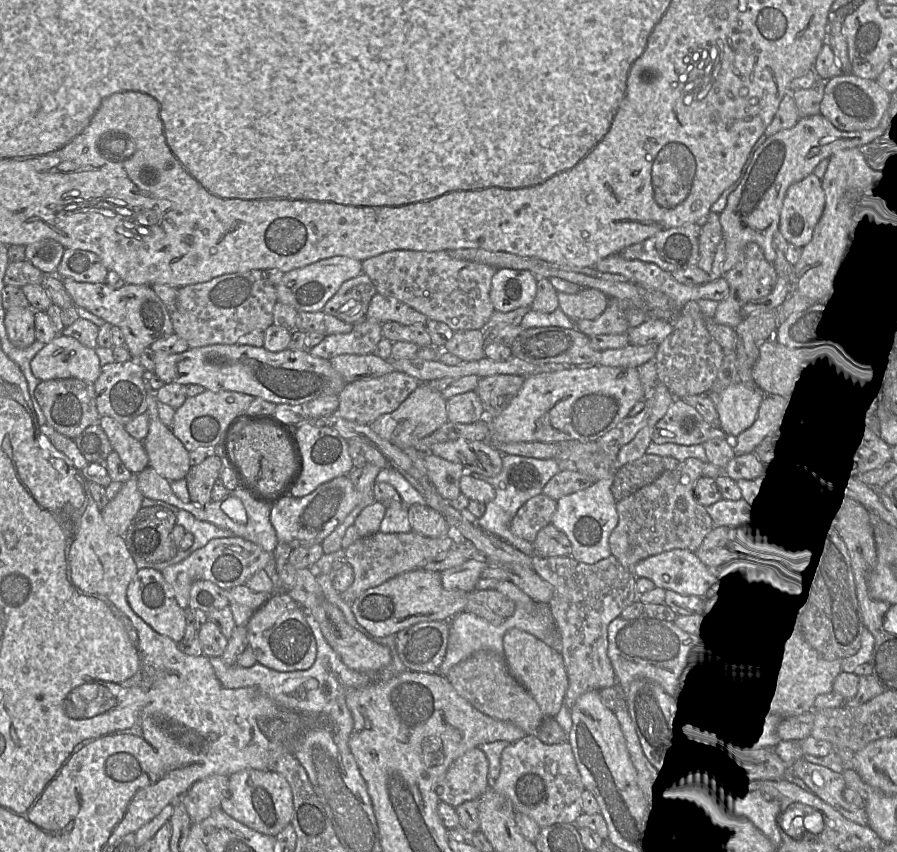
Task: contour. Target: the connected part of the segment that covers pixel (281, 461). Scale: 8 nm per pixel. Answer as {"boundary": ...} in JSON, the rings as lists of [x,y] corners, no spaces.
{"boundary":[[[239,421],[229,434],[227,448],[251,488],[269,498],[281,493],[292,482],[300,465],[284,432],[268,422]]]}

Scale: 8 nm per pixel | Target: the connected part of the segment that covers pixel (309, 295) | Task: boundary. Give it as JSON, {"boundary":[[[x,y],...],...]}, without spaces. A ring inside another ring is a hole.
{"boundary":[[[347,256],[326,258],[285,273],[276,286],[277,300],[294,307],[298,312],[322,311],[345,281],[361,273],[363,273],[362,262],[359,260]]]}

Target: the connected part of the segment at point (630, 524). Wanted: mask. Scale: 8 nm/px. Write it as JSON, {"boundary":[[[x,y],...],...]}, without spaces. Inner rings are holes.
{"boundary":[[[688,458],[676,469],[665,471],[653,483],[617,502],[619,521],[609,537],[611,553],[634,576],[635,565],[650,556],[673,549],[697,551],[718,525],[695,495],[697,480],[703,477],[705,462]]]}

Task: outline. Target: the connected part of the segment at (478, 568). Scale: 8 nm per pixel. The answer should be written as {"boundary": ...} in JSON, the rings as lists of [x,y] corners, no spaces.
{"boundary":[[[473,557],[463,564],[441,571],[442,586],[446,590],[476,590],[482,571],[488,562],[482,557]]]}

